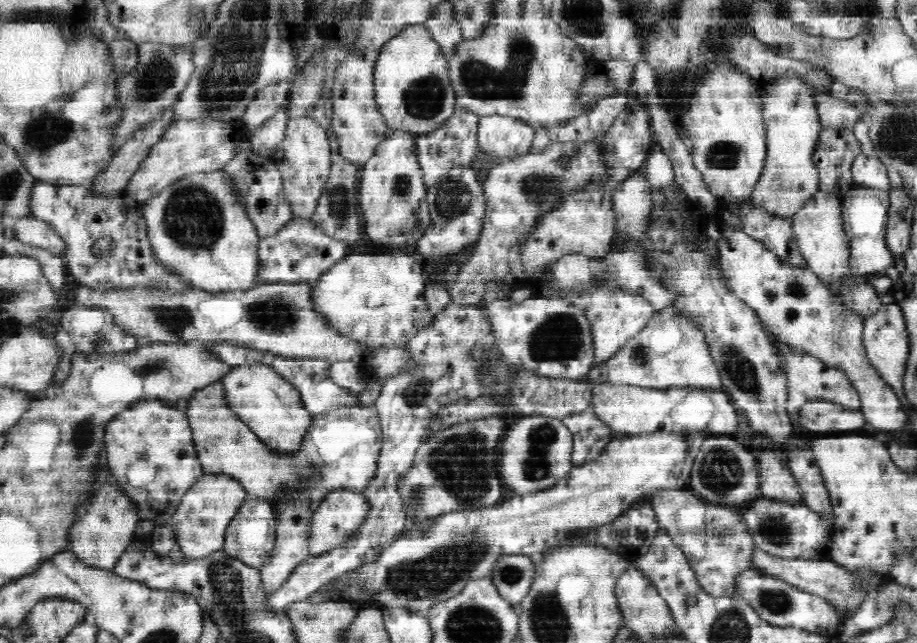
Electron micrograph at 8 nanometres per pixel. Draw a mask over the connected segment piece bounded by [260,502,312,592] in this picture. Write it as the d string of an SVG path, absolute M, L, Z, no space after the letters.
M294 502L277 519L277 539L273 557L261 569L266 592L290 576L290 570L308 556L308 522L312 513L302 502Z

